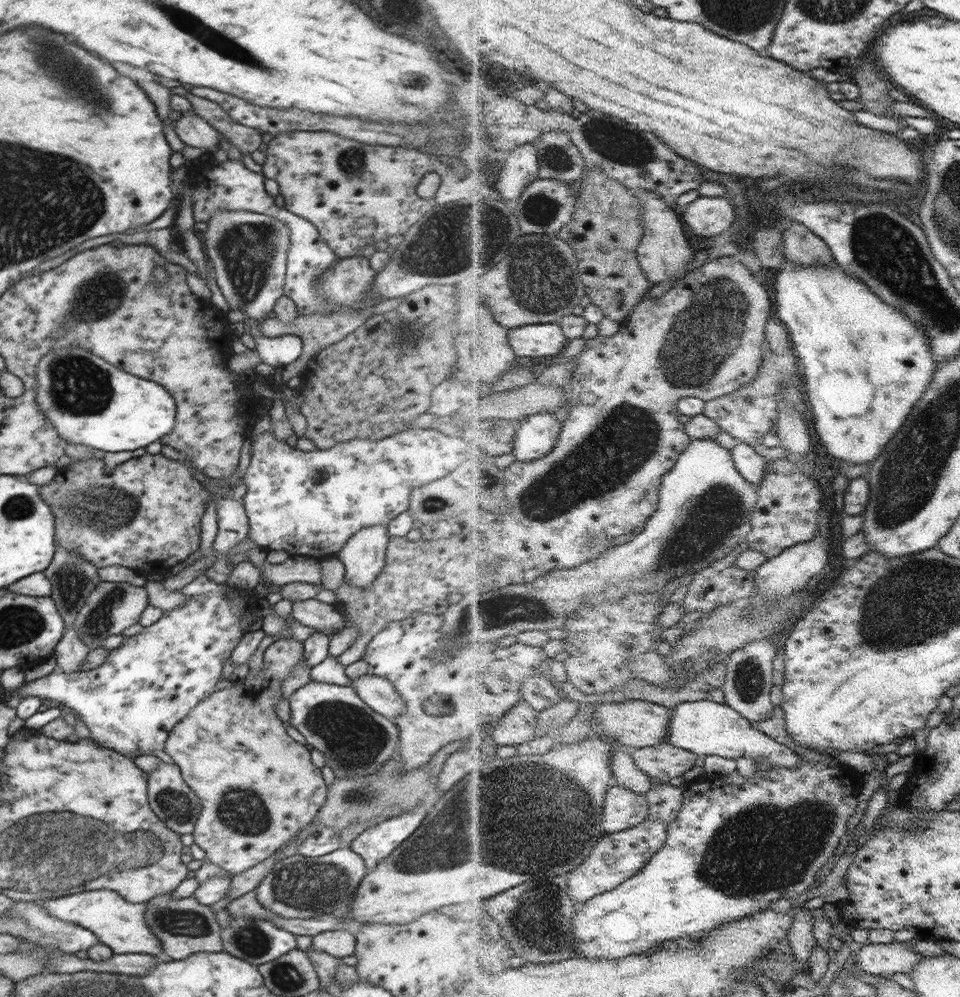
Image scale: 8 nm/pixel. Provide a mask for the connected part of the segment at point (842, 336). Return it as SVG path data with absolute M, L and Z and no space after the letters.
M836 261L834 266L786 264L777 278L777 304L790 329L797 354L806 364L806 384L811 405L816 408L816 430L824 446L836 458L855 464L874 462L890 440L906 424L914 404L932 381L937 364L927 334L900 308L882 300L860 278L850 276Z

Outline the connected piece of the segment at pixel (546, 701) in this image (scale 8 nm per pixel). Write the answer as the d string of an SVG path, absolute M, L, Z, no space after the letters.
M536 674L524 680L522 699L530 702L536 711L546 710L560 702L561 697L548 675Z

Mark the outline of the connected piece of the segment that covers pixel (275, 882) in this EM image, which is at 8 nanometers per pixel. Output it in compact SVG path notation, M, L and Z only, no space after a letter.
M350 847L316 858L296 854L274 865L254 892L264 908L282 918L314 918L348 909L358 885L370 871Z

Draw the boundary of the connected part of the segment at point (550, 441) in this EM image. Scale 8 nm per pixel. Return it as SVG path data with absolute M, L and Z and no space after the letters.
M554 412L527 416L518 424L513 459L538 460L557 448L561 441L563 423Z

